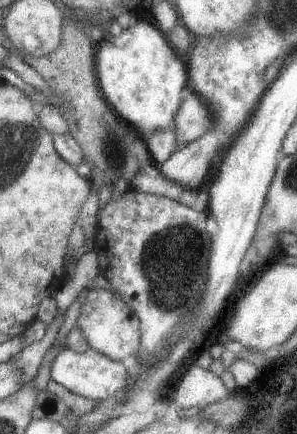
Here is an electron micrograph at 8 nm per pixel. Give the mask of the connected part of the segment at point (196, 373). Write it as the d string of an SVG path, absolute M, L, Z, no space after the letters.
M192 364L178 379L171 403L178 410L190 407L201 410L228 395L230 393L224 387L220 376L214 375L212 371L208 371L208 368L202 369Z

